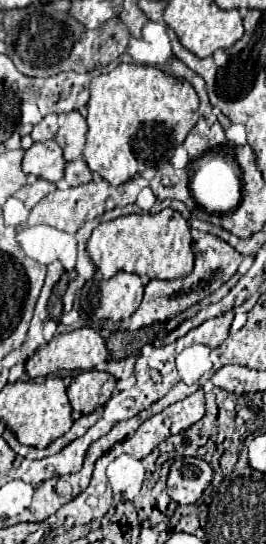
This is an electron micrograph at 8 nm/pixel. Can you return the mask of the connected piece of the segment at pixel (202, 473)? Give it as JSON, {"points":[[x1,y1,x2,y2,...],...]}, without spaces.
{"points":[[177,458,167,478,167,490,177,504,195,504,211,480,213,470,205,460]]}

